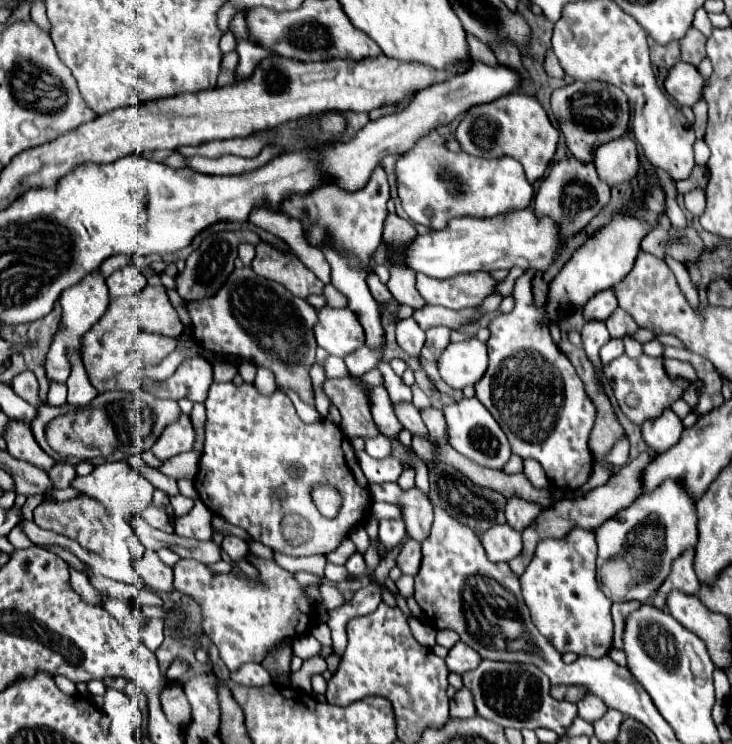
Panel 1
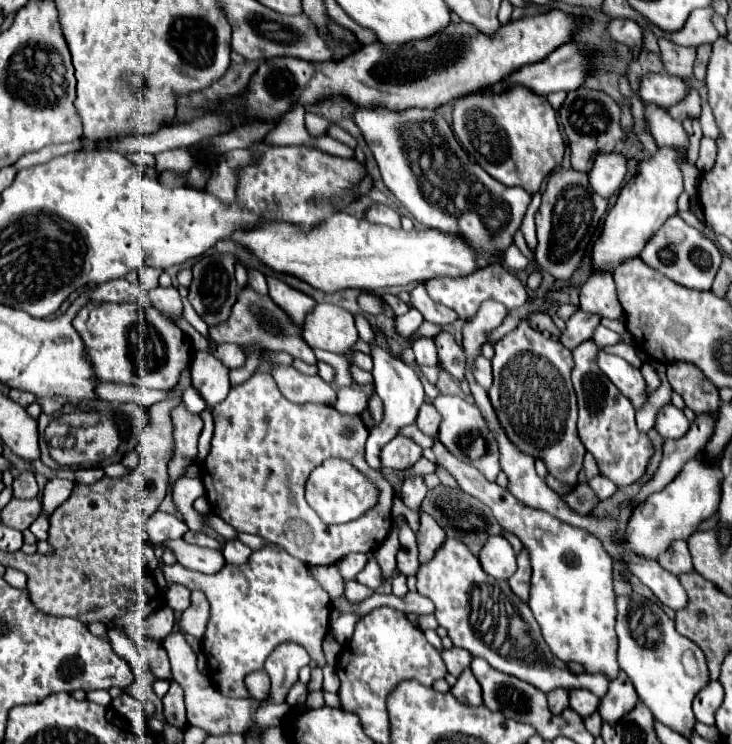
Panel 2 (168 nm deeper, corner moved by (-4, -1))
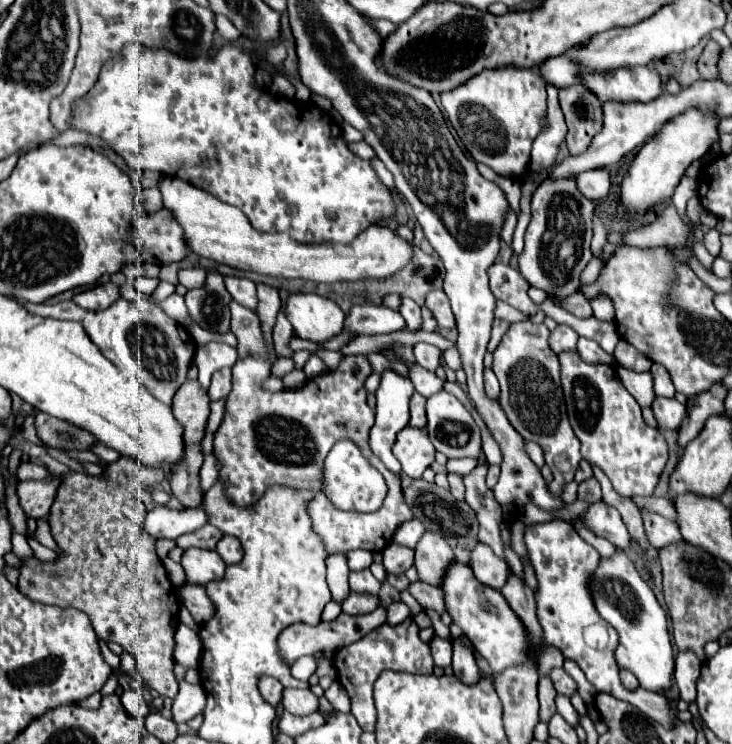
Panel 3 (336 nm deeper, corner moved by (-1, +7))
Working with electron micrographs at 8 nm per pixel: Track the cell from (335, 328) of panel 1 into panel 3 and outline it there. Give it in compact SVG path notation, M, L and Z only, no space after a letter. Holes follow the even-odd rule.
M291 294L285 314L299 338L319 344L341 334L345 326L345 312L339 304L319 294Z

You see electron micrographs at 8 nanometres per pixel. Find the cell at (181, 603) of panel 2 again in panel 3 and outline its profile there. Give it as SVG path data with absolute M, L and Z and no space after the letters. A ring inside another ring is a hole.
M185 584L185 586L181 586L177 590L177 598L191 612L195 622L203 624L203 622L207 622L209 616L213 616L213 604L209 602L203 586L199 586L199 584Z

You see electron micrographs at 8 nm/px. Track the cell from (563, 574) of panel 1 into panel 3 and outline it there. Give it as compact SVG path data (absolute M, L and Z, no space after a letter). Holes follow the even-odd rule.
M551 520L543 524L533 524L525 528L525 546L537 576L537 618L543 628L543 640L557 646L565 658L571 658L585 672L587 680L597 688L597 692L613 694L615 698L625 698L641 712L649 714L653 720L665 728L673 728L677 722L677 712L671 708L665 694L649 692L637 688L629 692L621 686L619 666L615 662L615 648L619 643L616 630L613 630L593 606L593 596L589 590L589 580L601 562L599 552L589 546L565 520Z

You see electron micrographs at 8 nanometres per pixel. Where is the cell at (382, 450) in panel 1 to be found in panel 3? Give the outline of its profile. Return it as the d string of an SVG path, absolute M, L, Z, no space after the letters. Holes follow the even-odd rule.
M405 426L393 444L393 456L401 462L403 472L411 478L421 478L423 470L431 466L435 448L429 442L425 428Z

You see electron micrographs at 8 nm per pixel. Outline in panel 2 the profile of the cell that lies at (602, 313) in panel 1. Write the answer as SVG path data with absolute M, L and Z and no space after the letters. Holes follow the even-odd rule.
M580 310L570 320L566 320L566 328L562 330L560 342L568 350L574 350L578 344L582 344L582 342L586 342L586 340L592 338L592 332L594 332L594 328L598 324L600 324L600 316L588 314L588 312Z

